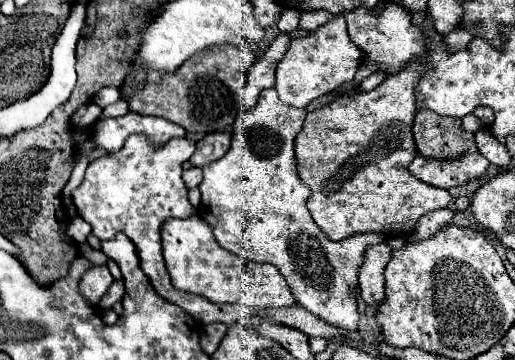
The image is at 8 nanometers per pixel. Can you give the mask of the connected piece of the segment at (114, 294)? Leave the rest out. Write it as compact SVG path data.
M121 278L121 280L115 280L113 284L111 284L111 288L107 290L107 294L103 296L103 300L101 300L101 308L111 308L115 302L119 302L119 300L123 300L123 296L125 296L125 280Z

